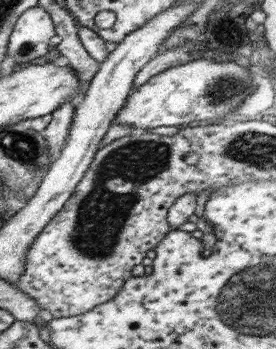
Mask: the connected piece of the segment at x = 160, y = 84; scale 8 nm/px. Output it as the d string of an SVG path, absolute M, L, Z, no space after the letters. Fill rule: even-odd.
M205 57L171 66L132 90L114 122L132 126L131 133L156 126L177 126L193 120L215 120L232 114L253 88L254 76L235 62L213 62Z

